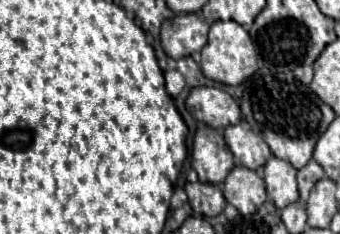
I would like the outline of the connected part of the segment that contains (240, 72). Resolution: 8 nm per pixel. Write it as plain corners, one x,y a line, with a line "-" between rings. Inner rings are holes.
236,21
212,23
208,33
208,43
202,49
202,61
200,61
200,67
208,79
224,85
240,85
256,71
256,61
258,55
254,43
242,25
238,25

